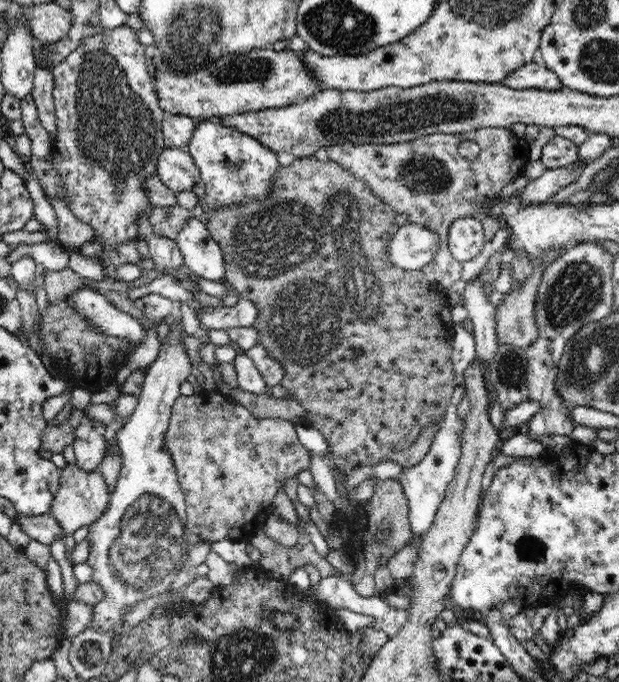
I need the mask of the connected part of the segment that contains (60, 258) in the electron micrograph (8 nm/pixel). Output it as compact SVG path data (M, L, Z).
M48 241L35 244L18 243L14 246L12 253L8 253L5 258L12 264L20 260L22 256L31 256L38 264L50 271L62 270L66 268L69 261L70 253L62 249L56 242Z

